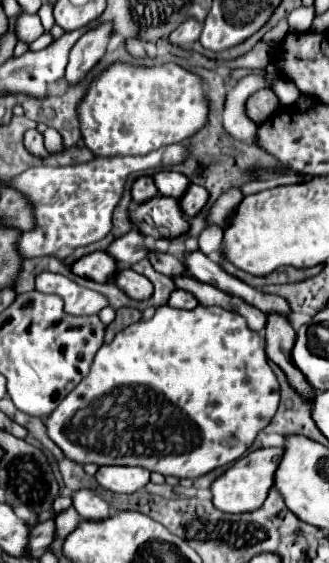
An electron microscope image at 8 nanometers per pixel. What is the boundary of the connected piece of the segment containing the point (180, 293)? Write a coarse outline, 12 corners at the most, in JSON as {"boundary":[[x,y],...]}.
{"boundary":[[175,289],[167,305],[193,309],[199,305],[189,291]]}

